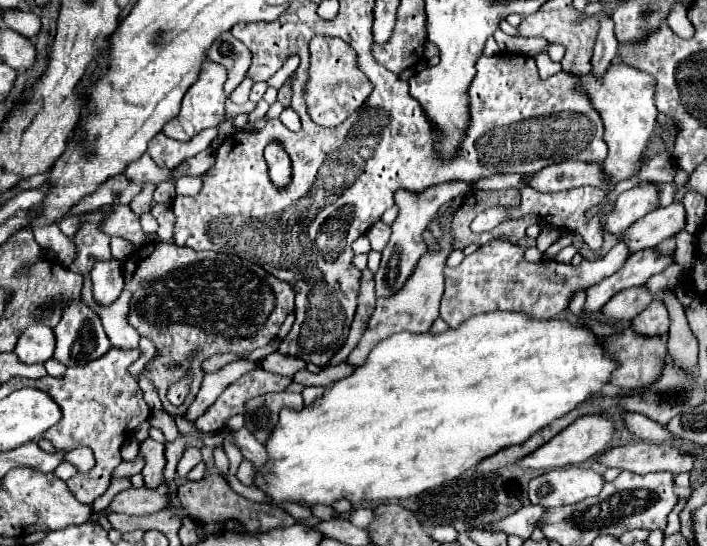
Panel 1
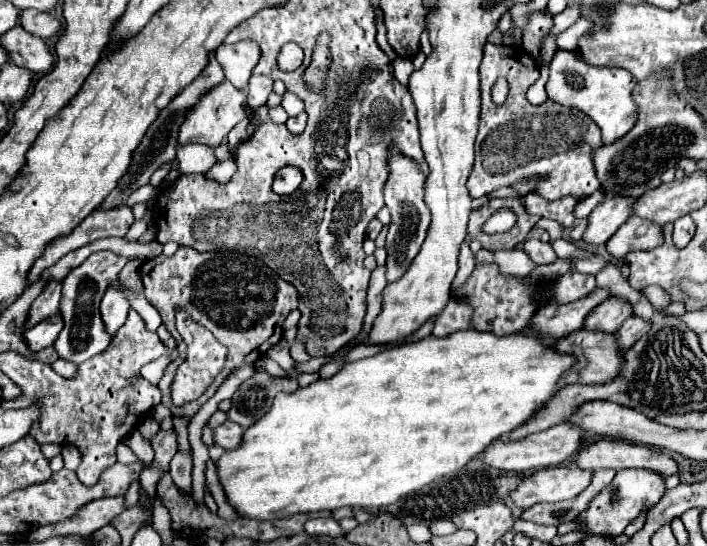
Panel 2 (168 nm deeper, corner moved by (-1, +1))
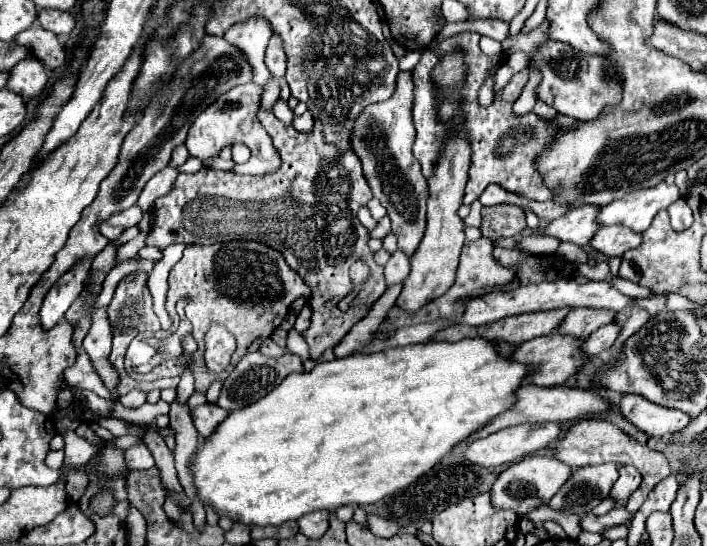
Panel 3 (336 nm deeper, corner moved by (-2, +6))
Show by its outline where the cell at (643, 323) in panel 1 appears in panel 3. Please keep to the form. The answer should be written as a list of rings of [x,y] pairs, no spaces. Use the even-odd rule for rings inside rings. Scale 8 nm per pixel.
[[[607,324],[607,326],[595,330],[593,334],[589,334],[589,336],[583,340],[581,350],[583,350],[583,354],[587,354],[587,356],[597,356],[597,354],[609,350],[617,336],[619,336],[619,326]]]

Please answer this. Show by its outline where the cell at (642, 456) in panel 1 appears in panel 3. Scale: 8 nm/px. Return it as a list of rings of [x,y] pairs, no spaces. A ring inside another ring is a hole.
[[[583,418],[583,420],[575,422],[563,434],[563,438],[557,442],[557,446],[555,446],[555,458],[559,462],[571,466],[571,468],[589,466],[589,464],[601,464],[601,462],[633,464],[643,474],[643,480],[641,480],[641,488],[635,490],[635,494],[631,494],[631,498],[627,500],[627,510],[629,512],[637,512],[641,508],[641,504],[645,502],[647,494],[653,490],[653,486],[671,474],[669,462],[665,460],[665,456],[661,452],[655,452],[655,450],[651,450],[651,448],[635,442],[623,430],[619,430],[615,424],[611,424],[611,422],[603,420],[603,418]]]

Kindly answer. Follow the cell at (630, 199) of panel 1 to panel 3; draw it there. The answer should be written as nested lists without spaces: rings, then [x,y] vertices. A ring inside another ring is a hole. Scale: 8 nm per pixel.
[[[581,206],[581,208],[569,210],[565,216],[549,222],[543,234],[553,236],[561,242],[587,246],[591,236],[599,228],[599,224],[595,222],[597,212],[599,212],[599,208],[595,208],[595,206]]]

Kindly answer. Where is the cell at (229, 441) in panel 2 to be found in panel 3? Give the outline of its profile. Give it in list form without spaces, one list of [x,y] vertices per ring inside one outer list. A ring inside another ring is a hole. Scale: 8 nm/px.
[[[207,402],[207,404],[203,404],[203,406],[197,406],[191,416],[193,416],[193,426],[195,426],[197,432],[205,438],[205,436],[209,436],[209,434],[217,428],[219,422],[223,422],[223,418],[225,418],[227,414],[229,414],[229,412],[227,412],[225,408]]]

